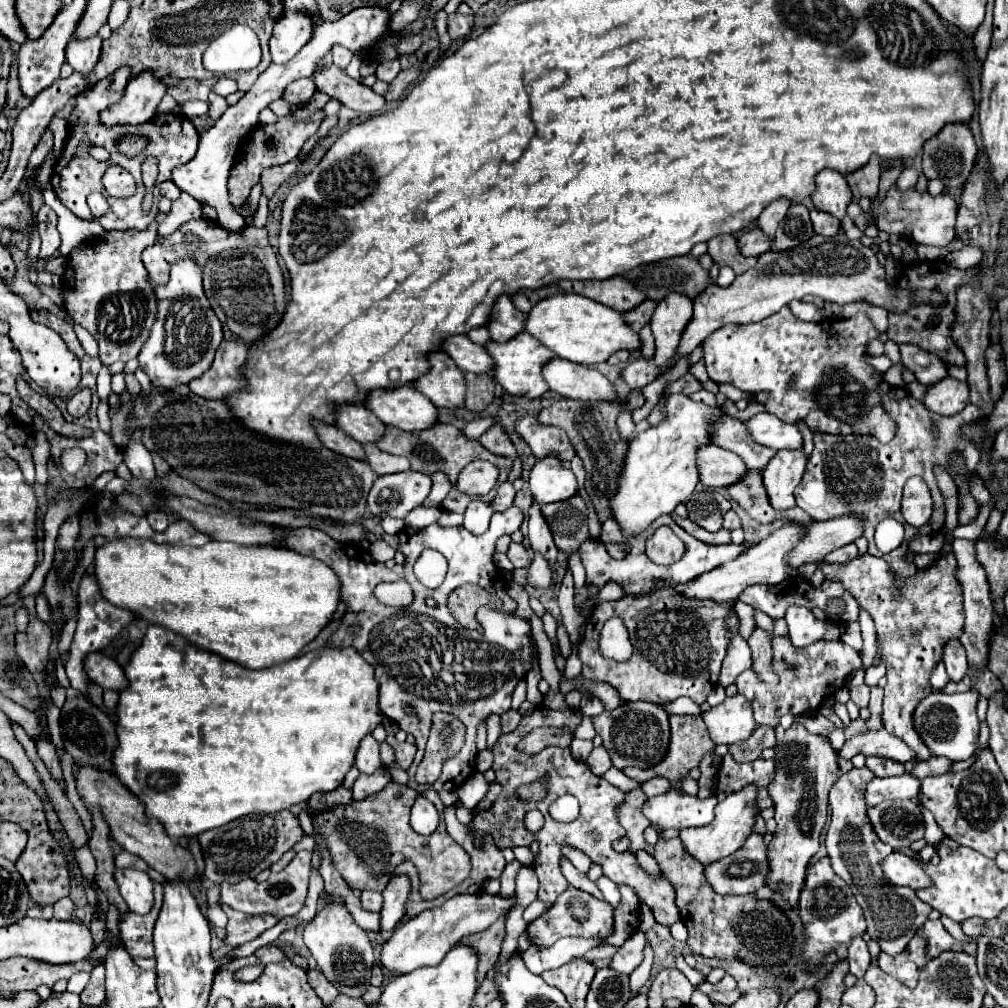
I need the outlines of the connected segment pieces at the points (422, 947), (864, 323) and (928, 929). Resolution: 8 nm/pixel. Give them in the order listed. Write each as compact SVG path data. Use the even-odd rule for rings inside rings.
M486 892L458 894L450 900L446 900L440 908L426 910L426 912L410 918L408 922L400 924L394 930L392 938L386 940L382 946L380 966L390 974L396 974L396 972L406 974L420 966L436 966L444 958L444 954L448 954L448 950L452 946L456 946L464 936L488 928L492 922L496 922L500 918L500 914L508 912L512 906L514 906L514 898L504 900L500 896L490 896Z
M784 306L784 310L764 318L764 322L722 326L720 330L714 330L714 334L702 342L702 350L708 376L714 382L728 382L748 394L768 390L770 398L766 402L766 412L776 414L784 422L804 420L810 430L822 430L828 434L874 434L880 442L890 442L894 438L896 424L888 418L880 404L880 396L876 394L876 386L882 378L874 378L872 366L862 360L866 344L876 336L878 330L866 314L856 314L844 320L834 317L814 323L798 320L790 308ZM790 380L796 380L796 384L790 386Z
M928 920L914 934L914 938L908 942L904 952L900 952L896 956L888 956L888 954L880 952L876 962L884 972L894 976L908 988L914 988L918 982L918 970L930 958L936 958L942 950L962 950L968 954L976 954L976 944L958 942L946 932L946 928L942 926L940 920Z

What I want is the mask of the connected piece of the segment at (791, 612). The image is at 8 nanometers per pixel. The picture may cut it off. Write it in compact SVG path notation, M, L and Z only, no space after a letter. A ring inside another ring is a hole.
M790 606L786 610L786 622L790 630L790 640L794 646L804 648L818 640L836 640L840 638L838 622L834 620L818 620L812 610L804 606Z

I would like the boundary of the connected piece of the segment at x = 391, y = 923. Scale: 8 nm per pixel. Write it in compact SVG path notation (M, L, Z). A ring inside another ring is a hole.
M396 876L388 882L386 890L382 892L384 904L380 910L380 932L390 932L396 928L396 924L404 916L408 890L410 890L410 882L406 876Z

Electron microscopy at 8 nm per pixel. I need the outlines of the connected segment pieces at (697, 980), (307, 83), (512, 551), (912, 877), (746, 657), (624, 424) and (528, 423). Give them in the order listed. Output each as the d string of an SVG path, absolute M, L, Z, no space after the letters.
M683 956L676 957L676 968L678 968L688 978L690 983L695 986L705 981L704 975L694 968L690 968L686 963Z
M300 78L296 82L290 82L282 94L282 100L290 102L290 104L304 104L312 98L312 94L316 92L316 86L312 82L312 78Z
M512 542L510 548L508 548L508 558L510 562L516 566L516 568L526 568L530 564L530 556L526 552L526 548L522 544L516 544Z
M892 852L880 864L882 864L884 876L896 886L908 886L908 888L914 888L914 890L930 886L930 878L926 876L926 872L908 854Z
M730 614L726 618L726 626L728 630L732 632L732 638L730 638L730 646L726 650L726 658L722 662L722 672L720 672L720 680L718 684L722 688L734 684L736 676L740 672L744 672L744 668L752 666L752 658L750 658L750 646L748 642L740 636L740 622L738 622L738 616L736 614Z
M624 412L618 416L618 434L624 440L630 440L634 436L634 422L632 422L630 412Z
M522 416L516 420L518 436L530 446L536 458L544 458L548 454L556 454L560 460L570 460L574 456L574 448L570 438L558 426L544 426L534 416Z

